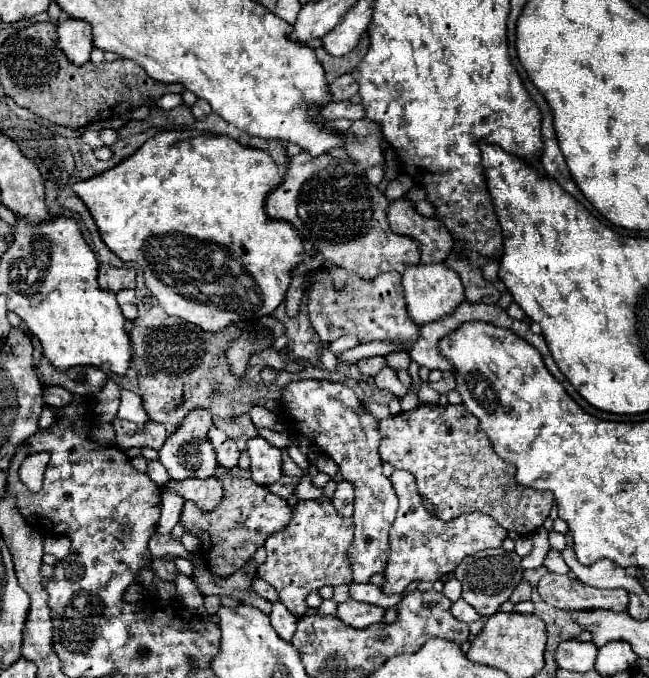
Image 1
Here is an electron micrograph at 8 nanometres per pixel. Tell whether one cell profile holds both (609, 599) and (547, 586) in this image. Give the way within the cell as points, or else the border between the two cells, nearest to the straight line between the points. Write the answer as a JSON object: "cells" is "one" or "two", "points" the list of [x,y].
{"cells":"one","points":[[589,602]]}

